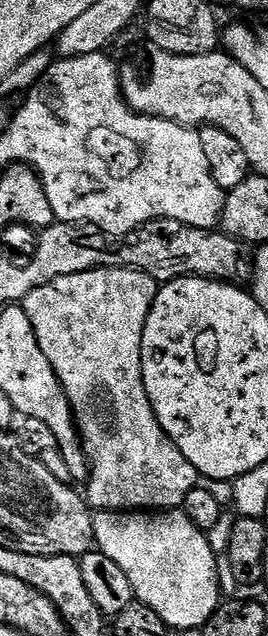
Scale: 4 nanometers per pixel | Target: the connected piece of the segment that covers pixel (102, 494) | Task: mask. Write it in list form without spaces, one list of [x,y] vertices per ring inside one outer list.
[[[94,268],[34,288],[21,302],[41,346],[41,354],[49,358],[49,366],[53,366],[75,412],[75,426],[87,455],[85,499],[92,509],[101,512],[179,510],[185,494],[201,480],[185,454],[177,450],[157,422],[143,381],[141,338],[159,289],[153,277],[132,268]]]

